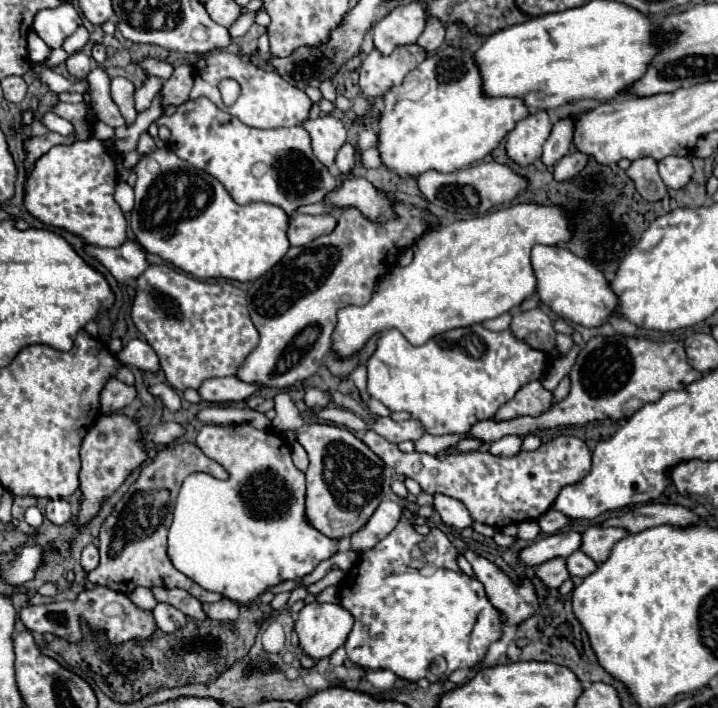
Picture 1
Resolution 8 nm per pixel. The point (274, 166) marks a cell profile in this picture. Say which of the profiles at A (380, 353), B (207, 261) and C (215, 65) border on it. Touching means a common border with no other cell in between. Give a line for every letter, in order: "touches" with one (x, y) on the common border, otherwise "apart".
A: apart
B: touches (223, 185)
C: touches (240, 119)

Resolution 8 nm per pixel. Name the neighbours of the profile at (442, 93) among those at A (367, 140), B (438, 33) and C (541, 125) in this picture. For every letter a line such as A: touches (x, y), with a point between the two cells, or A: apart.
A: touches (377, 137)
B: touches (433, 51)
C: touches (516, 123)

